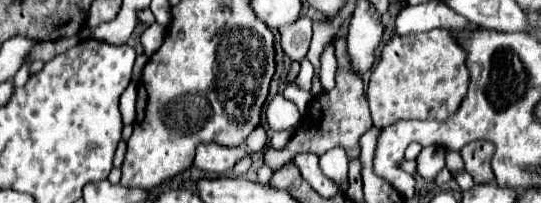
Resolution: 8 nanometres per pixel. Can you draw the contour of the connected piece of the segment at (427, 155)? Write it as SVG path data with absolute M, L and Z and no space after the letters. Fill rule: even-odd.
M427 146L421 150L421 154L415 158L417 162L417 174L427 180L435 182L435 176L441 168L445 168L445 150L441 146Z

